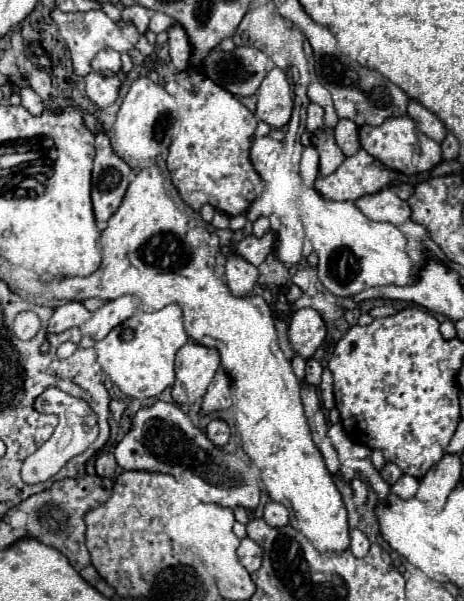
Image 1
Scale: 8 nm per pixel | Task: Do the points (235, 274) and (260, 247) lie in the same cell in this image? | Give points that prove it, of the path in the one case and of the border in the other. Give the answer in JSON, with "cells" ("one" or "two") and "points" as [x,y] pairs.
{"cells":"two","points":[[227,256],[230,255],[232,252],[236,252],[236,254],[240,254],[242,258],[248,260],[250,264],[254,264],[254,266],[258,267]]}

